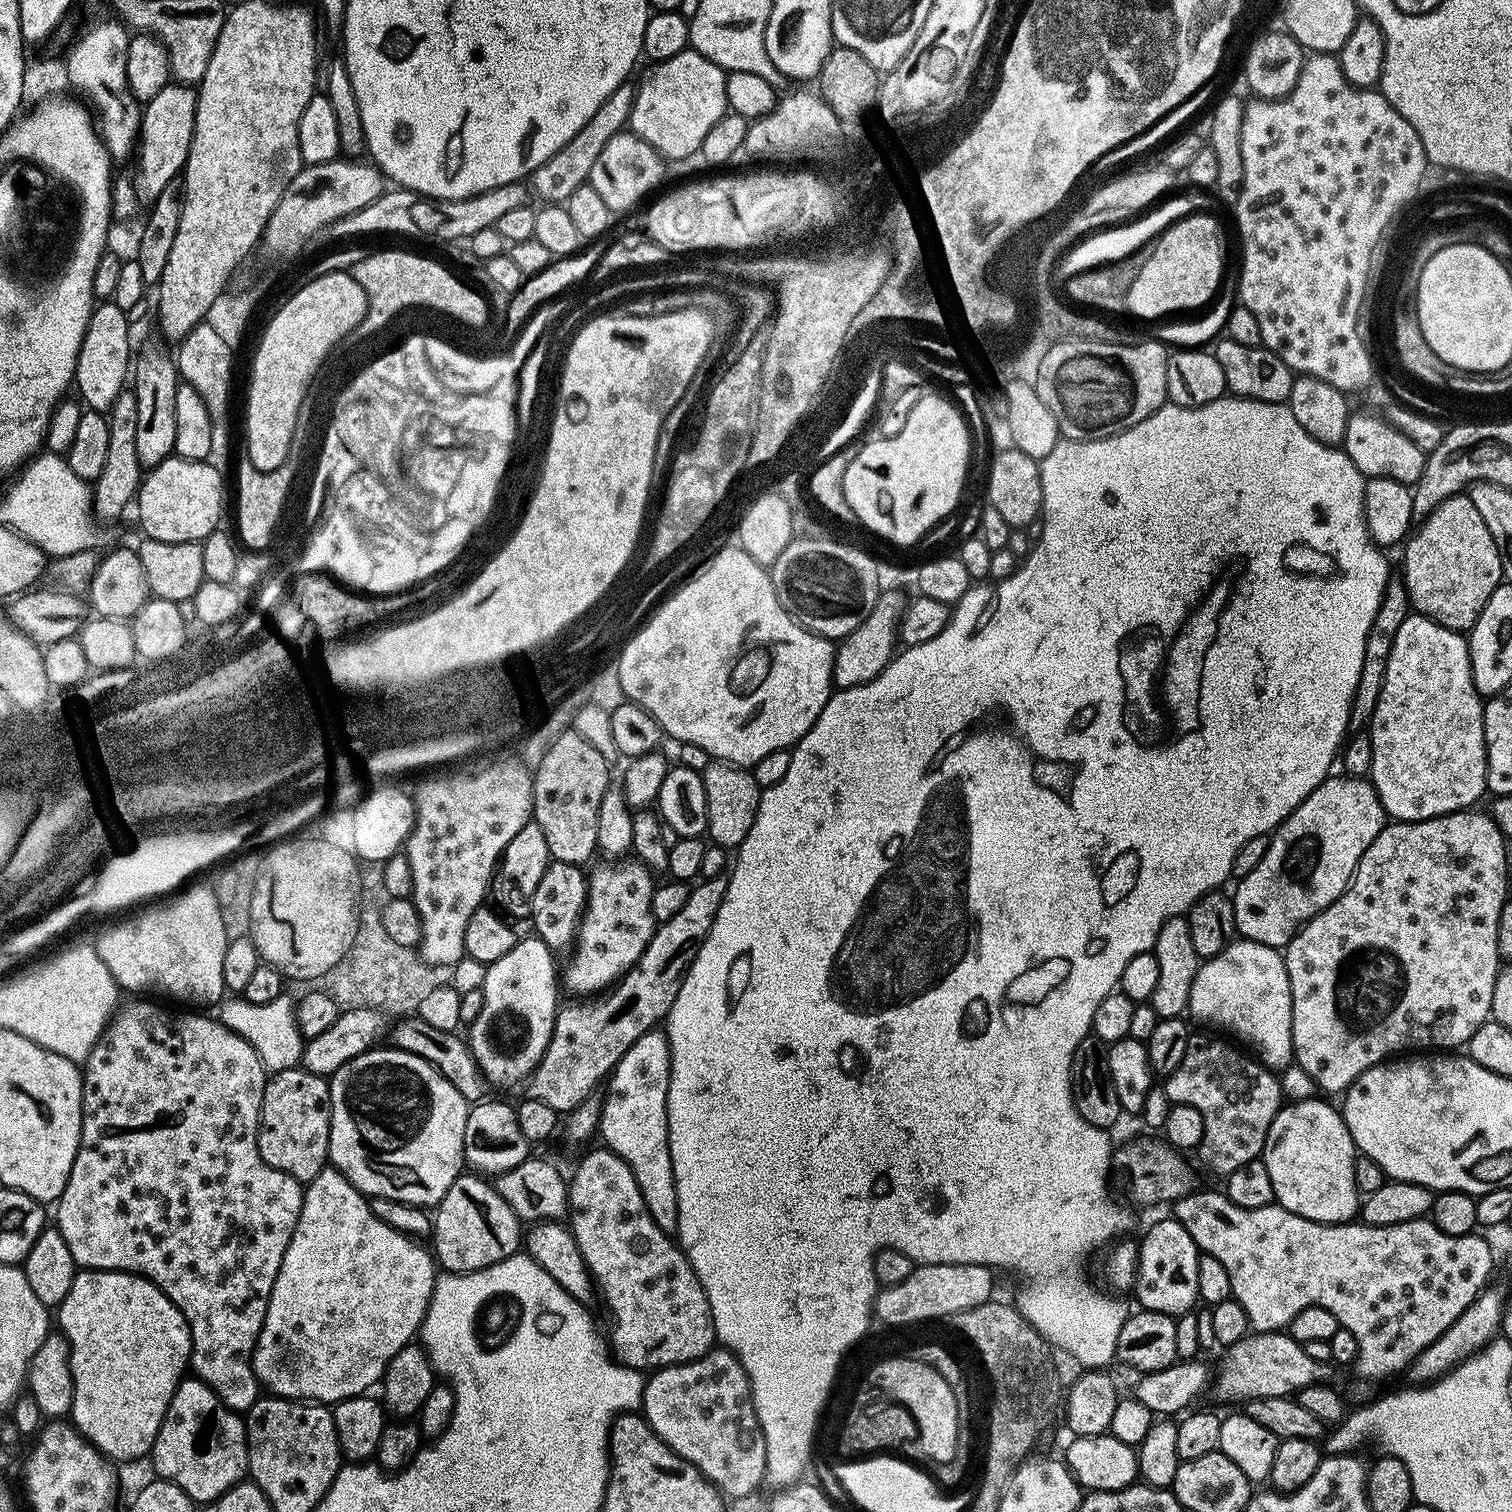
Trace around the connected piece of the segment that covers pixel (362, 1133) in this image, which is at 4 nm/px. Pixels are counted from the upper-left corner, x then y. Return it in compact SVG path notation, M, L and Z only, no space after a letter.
M377 1046L350 1058L330 1077L331 1167L338 1169L365 1197L394 1198L421 1206L435 1206L465 1171L464 1135L470 1101L430 1062L395 1046Z

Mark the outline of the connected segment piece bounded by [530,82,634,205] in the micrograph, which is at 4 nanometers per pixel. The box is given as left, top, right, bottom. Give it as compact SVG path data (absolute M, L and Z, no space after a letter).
M631 83L620 84L618 90L614 90L614 94L610 94L610 98L606 98L606 102L602 102L602 106L598 106L594 118L590 118L590 122L586 122L586 126L582 126L582 130L578 130L578 134L574 134L574 138L570 138L570 142L566 142L566 146L562 146L562 150L558 150L558 154L554 154L546 162L542 162L542 166L538 166L532 172L530 177L532 192L538 199L544 200L540 202L563 205L570 198L570 194L574 194L574 190L578 190L578 186L589 183L594 166L598 162L606 142L610 142L612 135L621 131L628 123L632 113L633 95L634 88Z

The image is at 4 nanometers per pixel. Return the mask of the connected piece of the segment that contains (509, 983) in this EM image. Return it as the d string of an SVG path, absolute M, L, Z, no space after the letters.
M529 934L528 937L517 939L515 946L498 962L488 965L488 973L484 979L484 997L482 998L482 1011L478 1018L467 1029L466 1039L468 1048L479 1066L485 1081L492 1084L516 1084L527 1081L536 1069L536 1063L542 1058L542 1054L550 1038L552 1027L556 1021L558 1003L556 1004L556 984L558 988L558 964L557 957L551 948L542 942L540 937Z

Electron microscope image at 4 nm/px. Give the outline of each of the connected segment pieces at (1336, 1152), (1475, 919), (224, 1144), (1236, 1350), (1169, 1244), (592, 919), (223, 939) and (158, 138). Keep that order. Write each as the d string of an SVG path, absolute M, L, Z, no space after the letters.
M1318 1099L1281 1107L1266 1134L1262 1159L1281 1208L1319 1224L1347 1224L1357 1219L1362 1203L1354 1182L1358 1149L1337 1105Z
M1487 811L1451 812L1429 820L1388 822L1366 846L1348 889L1329 908L1322 910L1297 931L1282 955L1292 991L1292 1054L1297 1065L1313 1080L1321 1093L1347 1092L1368 1068L1409 1050L1460 1050L1469 1038L1490 1019L1494 986L1502 967L1498 950L1498 914L1508 896L1508 848L1506 837Z
M136 1000L123 1008L124 1005L108 1021L108 1027L100 1035L100 1041L92 1047L88 1059L82 1064L84 1117L80 1145L74 1158L74 1166L70 1170L70 1178L66 1182L66 1190L62 1190L60 1199L54 1204L54 1227L62 1234L66 1246L70 1246L70 1254L77 1269L134 1272L137 1276L145 1276L147 1280L157 1284L162 1294L166 1294L166 1298L170 1298L170 1302L180 1308L188 1323L192 1335L191 1371L196 1371L193 1373L208 1384L210 1390L214 1390L214 1394L223 1404L233 1412L244 1414L262 1395L260 1382L252 1369L252 1355L258 1342L258 1334L264 1325L270 1294L274 1290L282 1258L302 1214L305 1185L290 1174L282 1174L282 1170L274 1170L274 1166L266 1163L258 1150L256 1133L260 1130L266 1069L262 1058L246 1038L228 1029L219 1019L212 1017L211 1020L208 1016L199 1016L196 1013L199 1011L196 1010L171 1012L170 1009L159 1008L148 1000Z
M1278 1331L1278 1332L1259 1332L1259 1333L1253 1333L1250 1334L1236 1344L1229 1345L1229 1348L1227 1349L1228 1356L1224 1362L1224 1366L1226 1370L1222 1371L1217 1382L1215 1379L1214 1382L1214 1388L1216 1384L1216 1394L1217 1396L1222 1400L1232 1400L1234 1398L1240 1398L1239 1400L1247 1400L1249 1398L1258 1398L1258 1397L1280 1397L1285 1396L1289 1397L1290 1395L1293 1395L1294 1393L1299 1392L1301 1389L1308 1387L1312 1383L1321 1383L1322 1381L1328 1382L1331 1381L1331 1377L1333 1376L1335 1369L1329 1364L1320 1364L1318 1362L1315 1362L1312 1358L1310 1358L1310 1354L1306 1353L1306 1350L1303 1346L1303 1344L1300 1344L1297 1342L1296 1339L1294 1339L1289 1333Z
M1175 1218L1160 1220L1148 1228L1144 1237L1139 1237L1140 1257L1136 1267L1134 1293L1141 1309L1146 1312L1161 1312L1173 1318L1189 1315L1198 1304L1198 1262L1202 1255L1194 1238Z
M635 858L602 862L587 873L588 898L576 930L572 957L562 968L562 984L576 998L588 998L612 987L642 956L658 921L652 916L653 873Z
M204 886L204 888L188 888L185 890L184 893L181 894L181 896L175 896L176 895L173 895L171 898L168 898L173 898L173 900L168 900L165 902L165 904L158 905L157 908L148 908L145 910L145 912L140 912L137 914L137 916L130 917L129 920L120 920L117 922L116 925L113 926L113 928L106 929L105 932L97 938L97 940L94 940L94 947L96 949L96 953L100 955L100 957L102 958L102 962L106 966L106 970L110 970L110 974L116 980L117 985L119 985L121 989L127 990L127 988L129 988L130 991L136 992L139 990L139 988L164 988L164 992L166 995L173 996L173 998L176 1000L189 1000L189 1002L192 1003L189 1005L192 1006L200 1006L196 1004L214 1004L214 1006L219 1005L221 1001L225 999L226 996L224 979L222 978L222 962L224 959L226 959L226 946L228 945L229 939L228 935L226 934L226 926L222 926L222 914L220 913L220 907L218 906L218 902L216 901L216 893L212 891L211 887Z
M169 82L143 105L138 147L134 152L134 161L140 167L136 172L136 188L128 180L117 179L112 190L112 214L117 221L134 215L140 200L156 200L166 184L183 173L194 134L196 94L195 87Z

